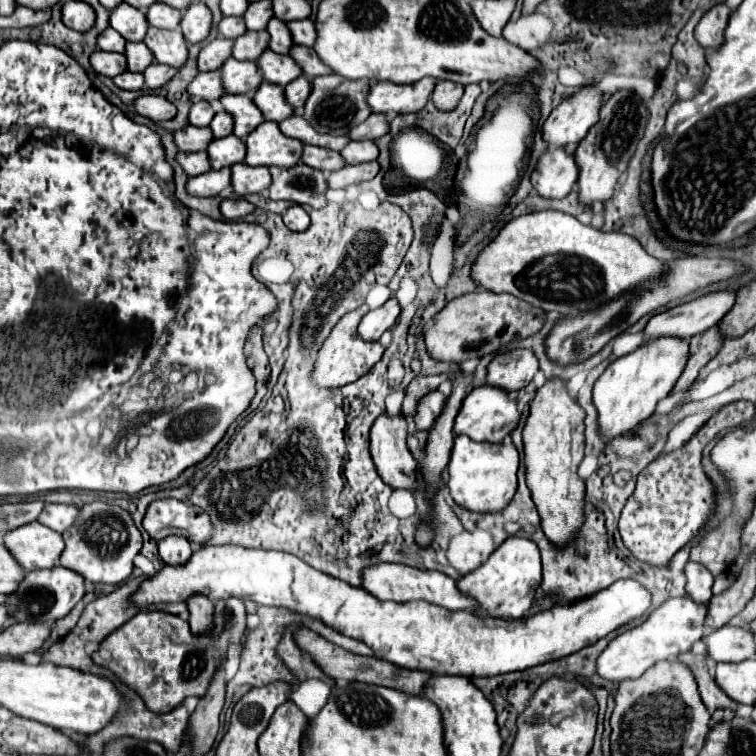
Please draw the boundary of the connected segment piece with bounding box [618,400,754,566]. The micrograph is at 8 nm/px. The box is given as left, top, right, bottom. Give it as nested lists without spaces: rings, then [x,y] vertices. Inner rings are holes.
[[[746,400],[722,406],[700,430],[692,434],[692,438],[684,446],[668,454],[660,454],[638,474],[636,490],[632,492],[620,514],[618,532],[622,536],[624,546],[640,562],[652,566],[666,566],[672,560],[672,556],[700,532],[700,528],[706,524],[706,520],[712,516],[714,510],[714,486],[704,476],[704,470],[700,466],[702,448],[718,432],[736,428],[752,420],[752,416],[754,416],[754,404]]]

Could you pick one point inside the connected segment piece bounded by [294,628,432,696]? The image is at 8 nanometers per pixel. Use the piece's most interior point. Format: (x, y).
(339, 664)

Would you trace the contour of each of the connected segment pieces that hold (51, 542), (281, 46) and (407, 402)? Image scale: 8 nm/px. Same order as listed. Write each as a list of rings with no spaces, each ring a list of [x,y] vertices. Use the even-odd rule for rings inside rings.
[[[32,522],[20,526],[18,530],[4,534],[4,546],[14,556],[14,560],[26,570],[54,568],[58,566],[60,550],[64,550],[64,540],[58,532]]]
[[[272,18],[272,22],[268,24],[268,34],[270,34],[270,50],[278,52],[278,54],[288,54],[294,40],[292,40],[292,34],[286,26],[286,22],[278,20],[278,18]]]
[[[448,374],[418,376],[418,378],[414,378],[414,380],[408,384],[408,388],[406,388],[406,396],[404,396],[404,404],[402,404],[402,414],[404,414],[406,418],[410,418],[410,416],[414,414],[414,410],[416,410],[416,402],[418,402],[424,394],[436,390],[444,380],[448,380]]]

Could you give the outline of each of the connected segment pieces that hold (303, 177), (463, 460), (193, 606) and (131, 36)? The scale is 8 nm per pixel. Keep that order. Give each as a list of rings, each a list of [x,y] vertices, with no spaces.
[[[300,162],[294,168],[270,168],[272,186],[268,188],[268,198],[272,200],[290,200],[300,206],[324,208],[326,206],[326,176],[324,172],[310,168]]]
[[[466,436],[454,438],[454,448],[448,464],[448,490],[454,502],[470,512],[496,512],[508,506],[516,494],[516,472],[518,472],[518,450],[514,444],[486,444],[474,442]]]
[[[196,594],[188,598],[188,610],[190,610],[190,630],[192,634],[206,634],[214,628],[214,602]]]
[[[122,2],[116,10],[112,10],[110,26],[118,30],[128,42],[140,42],[148,32],[146,14],[138,8],[132,8],[126,2]]]

